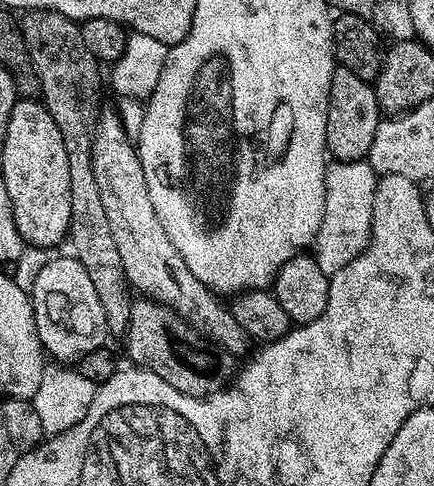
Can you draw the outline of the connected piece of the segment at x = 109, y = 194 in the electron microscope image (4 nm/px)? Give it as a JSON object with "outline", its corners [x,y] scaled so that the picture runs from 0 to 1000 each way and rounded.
{"outline":[[[272,230],[224,235],[210,286],[210,352],[219,352],[228,409],[247,442],[247,467],[256,467],[265,492],[265,510],[274,514],[290,580],[341,617],[401,636],[493,712],[512,710],[528,726],[560,724],[578,695],[541,656],[535,634],[521,626],[516,632],[502,605],[440,566],[440,549],[422,541],[422,525],[412,525],[403,500],[385,492],[385,475],[376,475],[376,459],[366,459],[366,442],[357,442],[348,393],[339,393],[339,368],[329,368],[325,329]]]}

